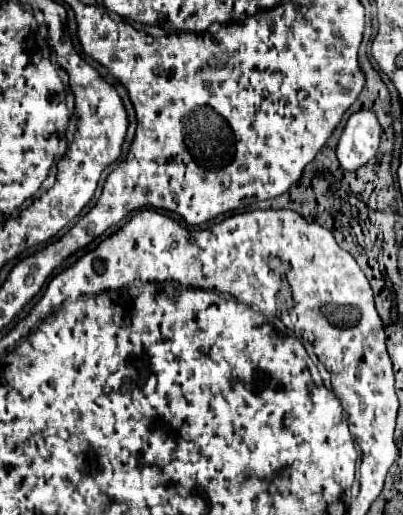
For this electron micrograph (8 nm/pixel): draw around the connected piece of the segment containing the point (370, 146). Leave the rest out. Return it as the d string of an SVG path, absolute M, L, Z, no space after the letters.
M360 110L352 114L340 134L336 156L344 170L356 170L374 158L380 144L380 124L376 114Z

